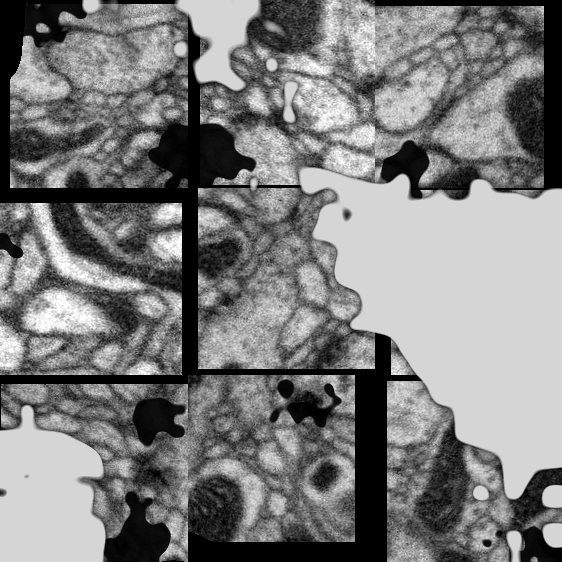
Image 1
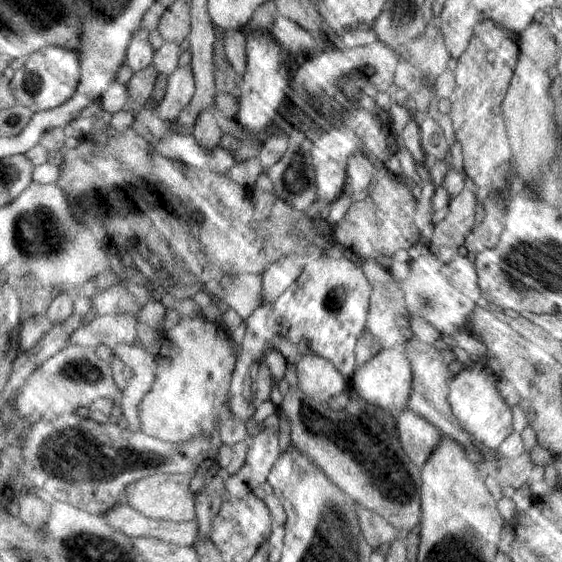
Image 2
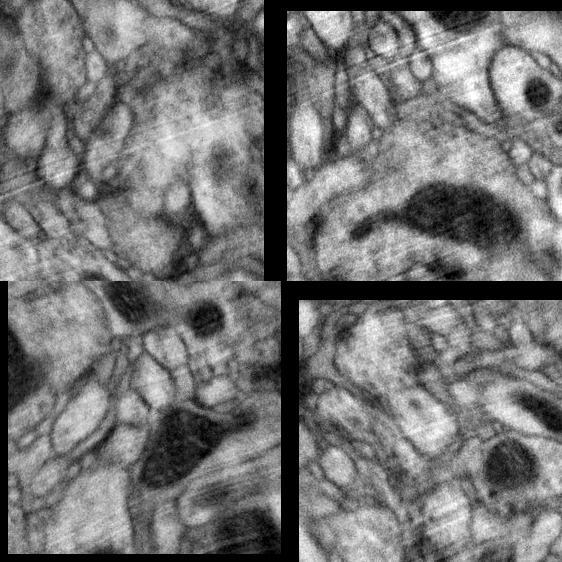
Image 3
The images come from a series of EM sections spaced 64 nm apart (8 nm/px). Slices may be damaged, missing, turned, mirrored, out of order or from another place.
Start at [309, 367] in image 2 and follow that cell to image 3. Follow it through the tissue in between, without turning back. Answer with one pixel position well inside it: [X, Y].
[220, 390]

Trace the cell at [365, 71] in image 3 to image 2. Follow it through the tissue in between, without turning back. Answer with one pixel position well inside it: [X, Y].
[181, 89]

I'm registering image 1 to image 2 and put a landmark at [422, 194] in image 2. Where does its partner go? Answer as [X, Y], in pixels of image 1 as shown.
[212, 116]

